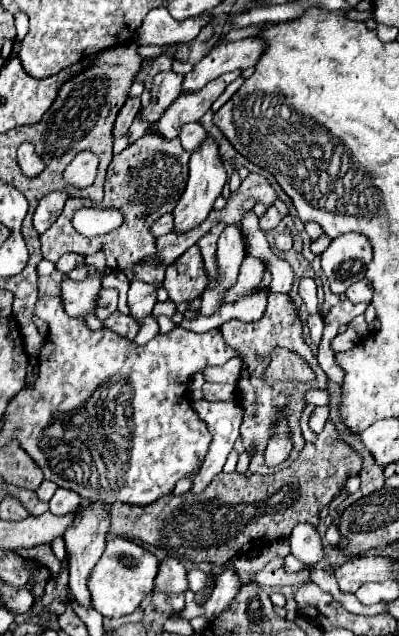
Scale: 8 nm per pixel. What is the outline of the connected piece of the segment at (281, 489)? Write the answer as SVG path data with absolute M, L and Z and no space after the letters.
M327 419L325 427L317 435L317 439L313 443L307 443L305 449L301 451L299 459L279 473L245 477L239 473L225 475L221 471L219 475L215 475L211 485L199 495L193 495L193 493L183 493L179 497L167 495L167 497L163 497L163 499L159 499L147 507L133 507L133 505L123 505L123 503L109 505L111 527L109 527L107 535L109 537L113 535L113 537L125 537L125 539L139 539L147 545L161 547L169 555L175 555L175 557L183 555L183 557L193 559L193 561L207 561L207 563L223 565L229 559L233 559L235 555L243 555L243 553L259 549L265 543L273 543L275 539L289 537L291 529L297 523L311 523L313 527L317 527L321 509L337 493L341 493L345 489L345 481L349 477L359 475L361 467L363 467L363 457L339 437L335 423Z

